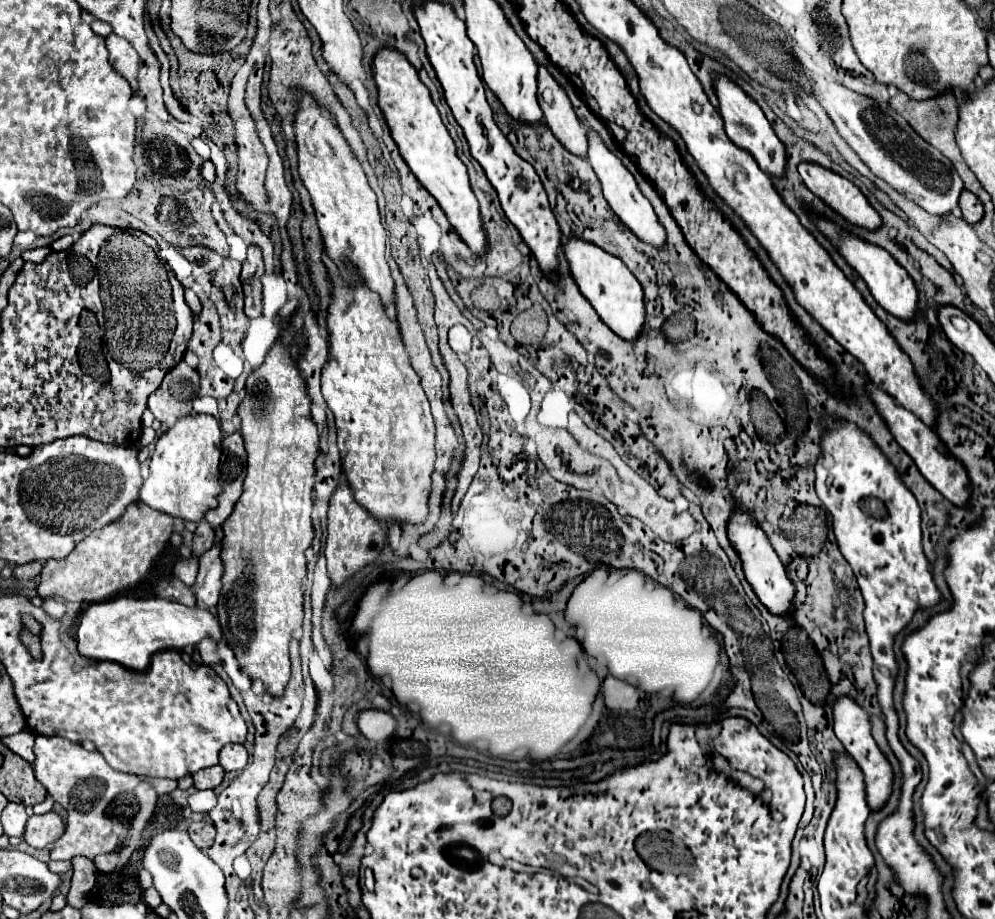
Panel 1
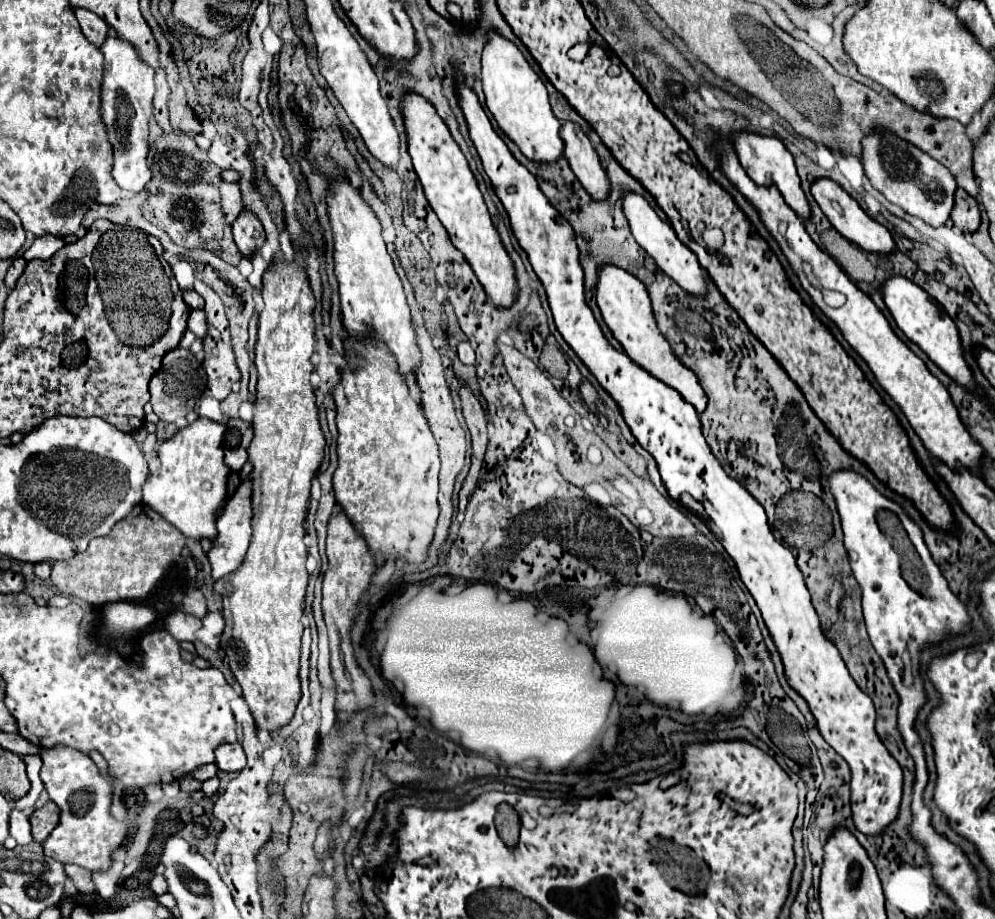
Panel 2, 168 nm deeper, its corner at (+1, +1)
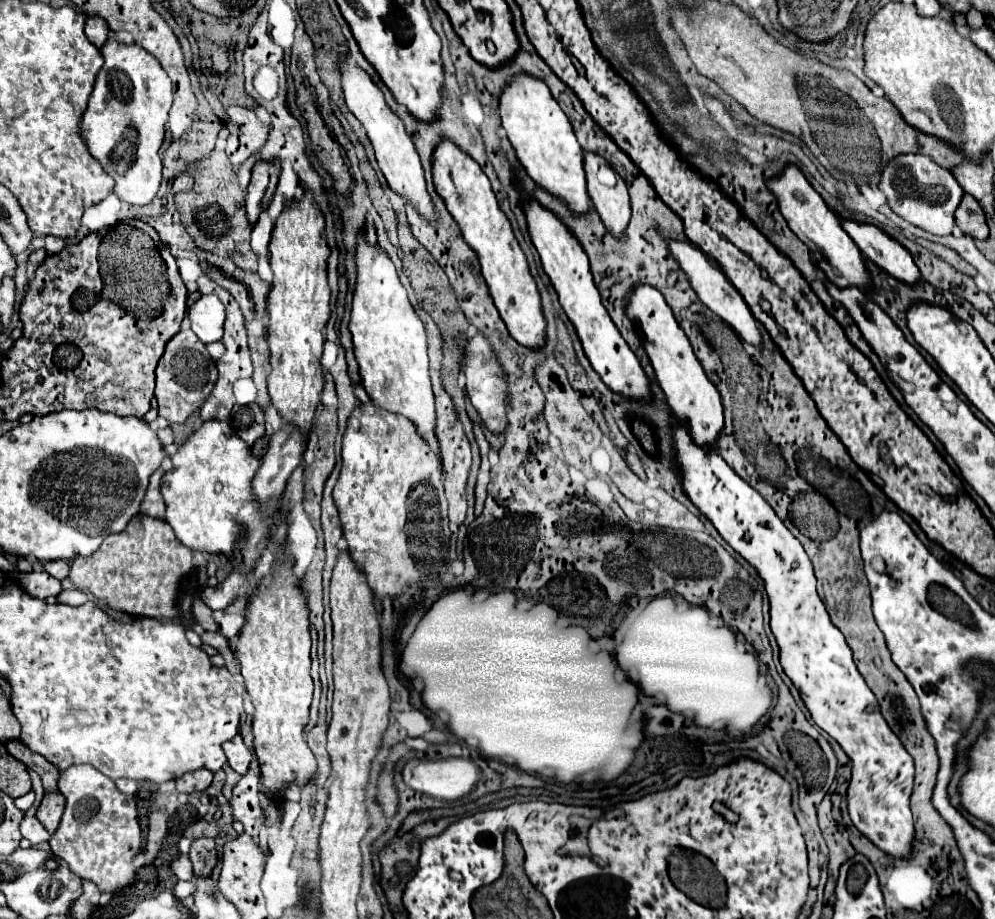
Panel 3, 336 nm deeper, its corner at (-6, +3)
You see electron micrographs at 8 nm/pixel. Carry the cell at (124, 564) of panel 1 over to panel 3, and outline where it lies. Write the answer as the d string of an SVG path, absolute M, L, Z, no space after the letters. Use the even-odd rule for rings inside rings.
M136 515L128 523L128 529L106 537L104 545L100 545L94 555L78 557L70 561L70 565L70 581L80 591L92 593L96 599L104 601L108 607L130 615L178 619L176 587L194 567L194 557L192 551L176 539L166 521Z

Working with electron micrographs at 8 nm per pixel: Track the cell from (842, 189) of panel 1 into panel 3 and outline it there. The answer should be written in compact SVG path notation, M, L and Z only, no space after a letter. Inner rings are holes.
M842 221L842 227L864 253L864 257L870 259L878 269L886 271L890 277L906 285L916 285L922 281L910 253L898 241L882 233L878 227L862 225L856 221Z

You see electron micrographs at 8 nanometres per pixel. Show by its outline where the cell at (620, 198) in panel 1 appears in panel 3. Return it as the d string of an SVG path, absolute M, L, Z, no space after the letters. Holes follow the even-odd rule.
M668 241L668 249L674 255L676 263L684 269L684 273L688 273L690 285L696 289L696 295L700 297L700 301L710 307L720 319L724 319L730 327L734 327L734 331L750 345L754 347L762 347L762 335L758 329L758 321L754 319L752 311L748 309L746 301L742 299L742 295L736 291L736 287L726 279L726 275L718 269L712 267L708 263L708 259L704 257L704 253L700 249L696 249L692 243L682 243L682 241Z

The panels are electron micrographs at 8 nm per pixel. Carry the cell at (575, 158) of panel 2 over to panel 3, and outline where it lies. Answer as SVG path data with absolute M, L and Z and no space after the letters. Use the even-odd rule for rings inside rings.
M586 153L584 157L588 193L594 201L594 207L608 233L616 239L622 239L630 221L630 197L626 183L608 167L602 157L596 157L596 153Z

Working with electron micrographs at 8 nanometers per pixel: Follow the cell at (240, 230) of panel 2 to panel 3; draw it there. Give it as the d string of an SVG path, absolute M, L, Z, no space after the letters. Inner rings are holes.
M258 161L252 167L252 181L246 193L246 211L252 223L258 221L258 215L270 205L276 185L280 179L280 163L278 161Z

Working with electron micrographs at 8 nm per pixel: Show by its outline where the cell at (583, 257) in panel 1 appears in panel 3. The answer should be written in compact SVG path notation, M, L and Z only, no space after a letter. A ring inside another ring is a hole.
M638 285L630 297L630 303L626 307L628 317L642 329L644 337L644 349L650 357L650 363L654 367L658 385L662 387L666 395L666 403L670 407L670 413L674 419L688 427L690 437L696 445L700 445L706 451L716 449L716 441L724 429L724 411L722 411L722 399L714 383L706 377L700 361L696 359L692 345L678 325L678 321L672 315L672 309L664 301L662 293L648 285Z

